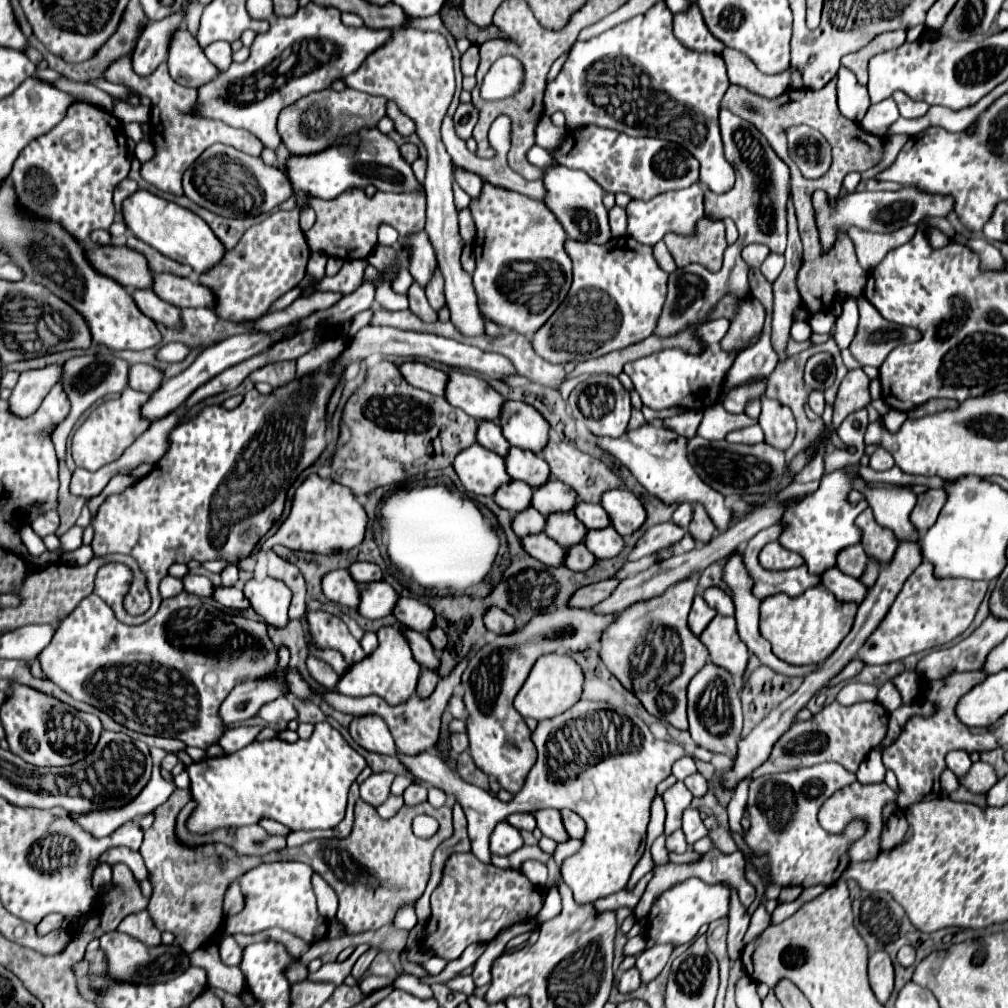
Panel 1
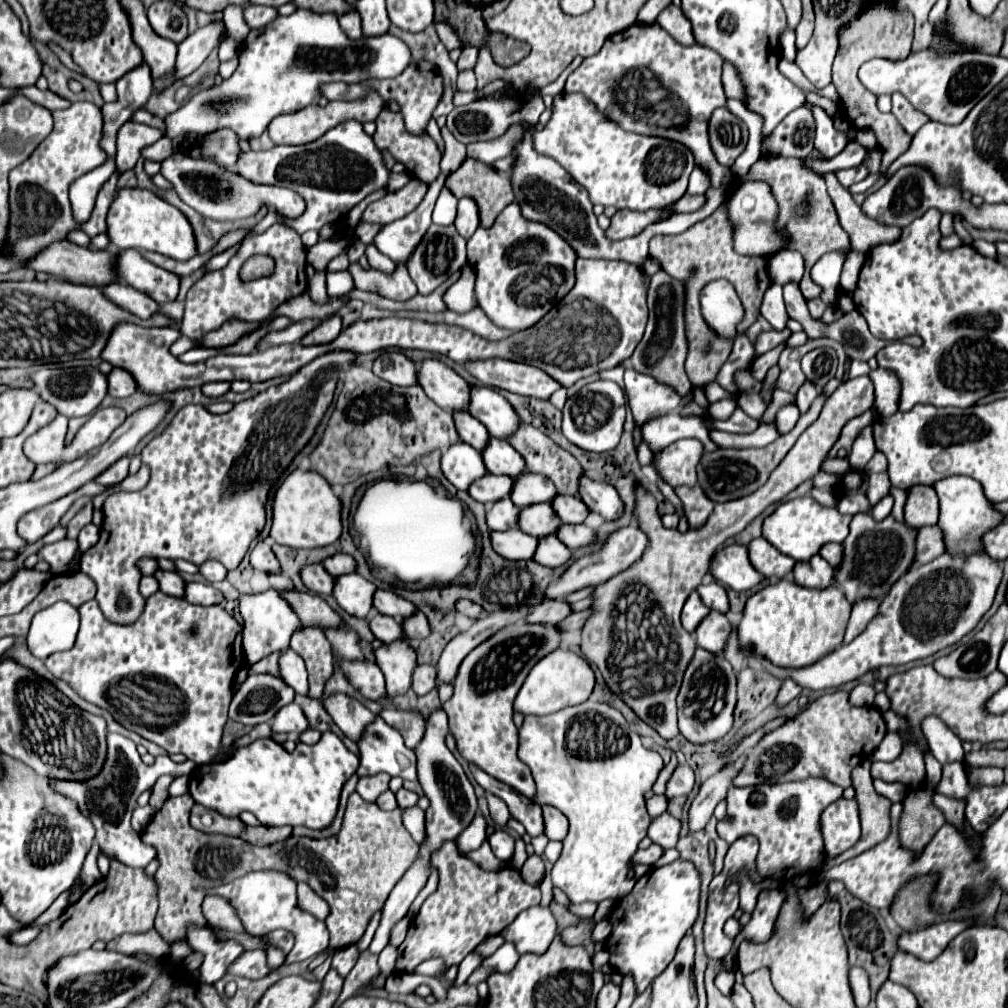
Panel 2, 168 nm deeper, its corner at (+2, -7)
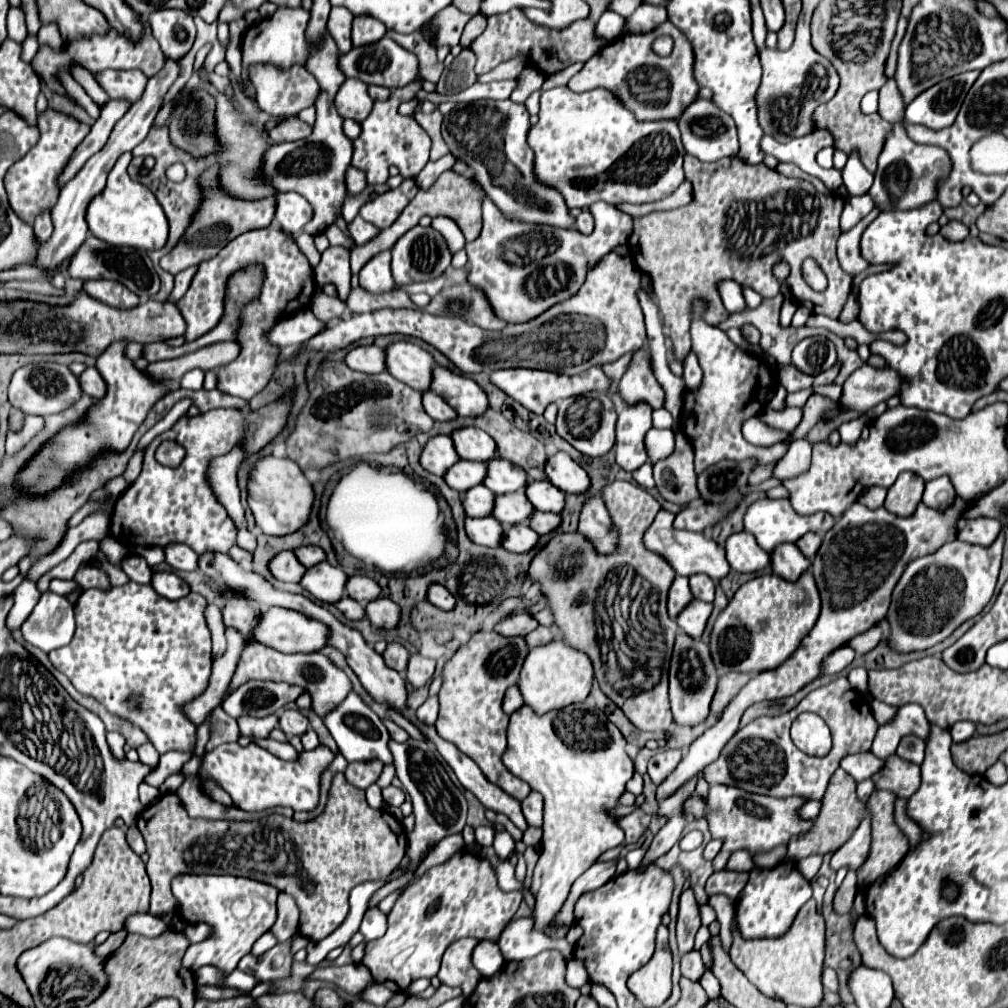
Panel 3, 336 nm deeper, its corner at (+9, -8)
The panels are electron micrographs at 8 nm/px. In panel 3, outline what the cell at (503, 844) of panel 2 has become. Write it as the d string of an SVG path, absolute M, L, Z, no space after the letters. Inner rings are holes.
M489 825L477 827L477 829L475 829L475 841L477 841L481 847L493 845L493 827L489 827Z

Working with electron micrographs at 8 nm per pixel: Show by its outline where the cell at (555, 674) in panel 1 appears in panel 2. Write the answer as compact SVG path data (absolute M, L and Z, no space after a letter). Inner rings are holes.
M558 648L552 654L544 656L530 670L524 686L520 688L520 692L514 700L514 712L520 712L522 716L554 714L562 708L576 706L576 704L582 704L584 700L588 700L592 688L594 688L594 672L592 672L590 664L574 652Z

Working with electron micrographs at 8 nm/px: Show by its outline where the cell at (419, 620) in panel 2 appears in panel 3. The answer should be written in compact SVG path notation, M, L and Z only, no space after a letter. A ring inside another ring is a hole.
M379 597L371 603L365 603L365 617L375 627L393 629L399 621L399 615L401 615L401 609L387 597Z

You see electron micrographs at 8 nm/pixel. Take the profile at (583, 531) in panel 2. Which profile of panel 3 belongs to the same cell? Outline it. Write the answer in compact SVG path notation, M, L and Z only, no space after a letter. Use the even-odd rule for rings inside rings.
M533 511L533 515L529 517L529 525L533 531L537 531L539 535L543 533L551 533L559 527L561 517L555 513L541 513L541 511Z

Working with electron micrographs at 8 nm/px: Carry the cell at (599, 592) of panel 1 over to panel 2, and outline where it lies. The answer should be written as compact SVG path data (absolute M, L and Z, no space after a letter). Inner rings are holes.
M546 600L540 606L536 606L528 614L526 620L528 622L540 622L540 624L558 624L570 614L572 614L572 608L570 608L568 602L564 602L564 600Z

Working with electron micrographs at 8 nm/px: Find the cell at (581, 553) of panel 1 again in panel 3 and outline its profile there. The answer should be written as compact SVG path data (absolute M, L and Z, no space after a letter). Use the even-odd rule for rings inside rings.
M513 525L513 529L509 527L507 531L503 531L503 539L501 539L501 547L505 547L507 551L515 551L515 553L523 553L529 551L537 545L539 535L529 527L529 525Z

